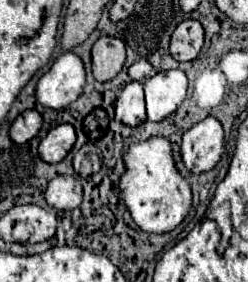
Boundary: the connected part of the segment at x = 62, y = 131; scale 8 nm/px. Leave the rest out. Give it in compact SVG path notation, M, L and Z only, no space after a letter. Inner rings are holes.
M57 125L53 127L39 143L39 155L45 163L59 163L75 145L75 129L73 125Z

